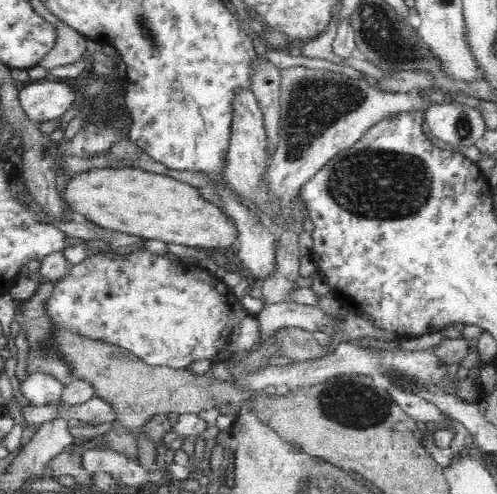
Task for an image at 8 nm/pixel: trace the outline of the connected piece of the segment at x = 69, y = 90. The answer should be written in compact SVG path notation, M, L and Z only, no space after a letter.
M50 78L28 82L19 91L22 110L39 124L59 119L78 99L75 87Z

